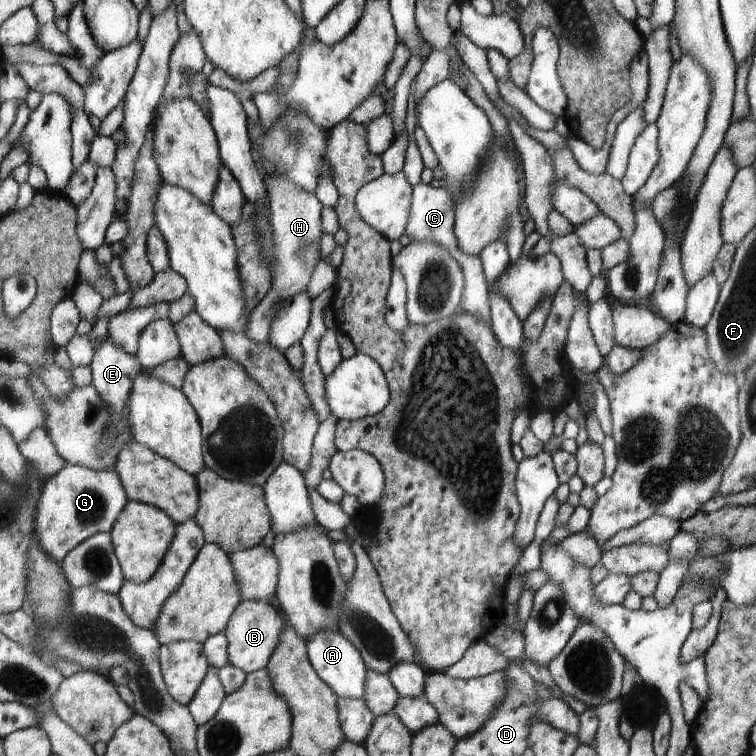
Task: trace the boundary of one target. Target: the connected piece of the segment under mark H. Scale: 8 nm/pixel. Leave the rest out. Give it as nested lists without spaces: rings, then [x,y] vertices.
[[[274,171],[267,177],[262,176],[271,216],[271,229],[275,242],[275,268],[272,286],[268,294],[253,308],[247,316],[243,334],[255,343],[266,343],[269,337],[269,326],[275,317],[276,309],[288,298],[307,290],[312,272],[322,258],[319,255],[321,239],[322,203],[314,193],[308,192],[292,179]]]

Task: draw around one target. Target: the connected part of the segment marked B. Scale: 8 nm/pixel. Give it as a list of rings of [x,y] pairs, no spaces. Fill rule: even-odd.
[[[240,601],[232,616],[228,619],[223,635],[227,638],[228,665],[243,670],[246,674],[265,669],[268,659],[279,644],[280,631],[283,631],[284,621],[268,601]]]

